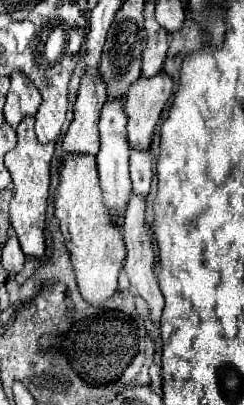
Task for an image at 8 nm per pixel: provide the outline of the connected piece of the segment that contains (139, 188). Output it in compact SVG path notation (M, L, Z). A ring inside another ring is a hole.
M131 150L131 180L133 180L133 192L137 194L149 194L153 178L153 154L151 150Z

